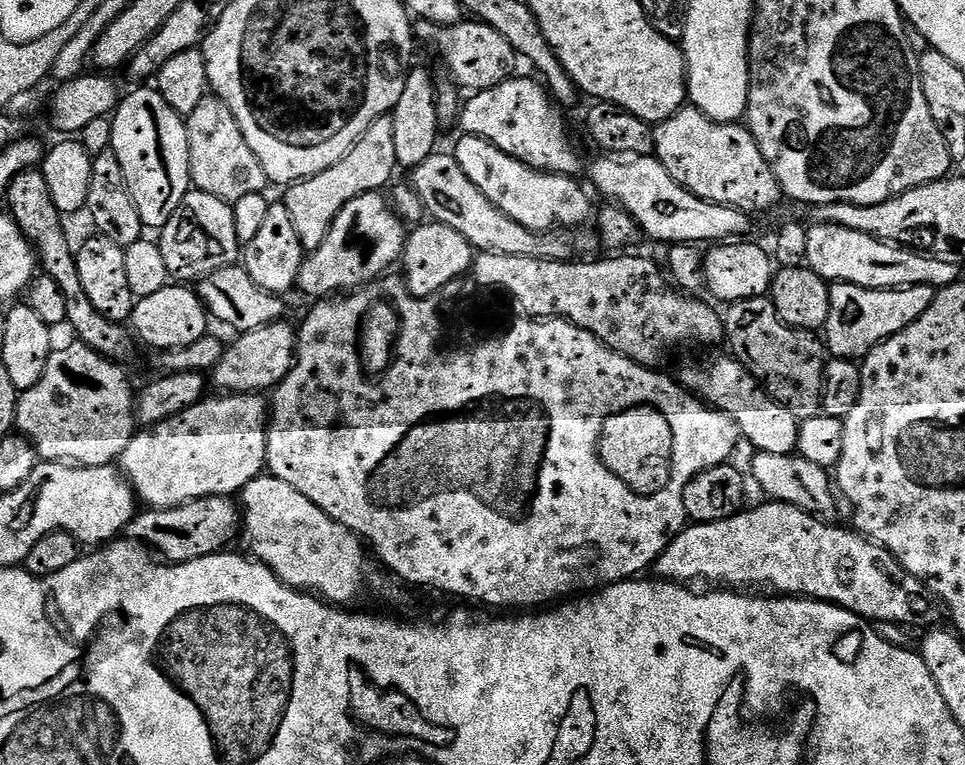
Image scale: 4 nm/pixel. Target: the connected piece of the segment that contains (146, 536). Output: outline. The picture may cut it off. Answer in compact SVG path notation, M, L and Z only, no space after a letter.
M211 496L173 508L144 510L124 527L123 535L147 546L153 553L161 552L169 564L188 564L198 558L225 551L232 539L237 539L242 524L242 512L235 499Z

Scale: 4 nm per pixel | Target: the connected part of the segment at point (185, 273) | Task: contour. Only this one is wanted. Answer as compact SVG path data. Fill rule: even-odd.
M195 190L186 193L182 206L172 215L170 222L166 222L159 236L166 270L175 279L177 276L180 282L196 282L211 272L231 268L242 256L238 230L234 228L232 204L222 198L214 198L214 194Z

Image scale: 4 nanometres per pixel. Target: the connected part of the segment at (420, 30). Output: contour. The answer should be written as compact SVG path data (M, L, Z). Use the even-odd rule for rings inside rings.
M475 18L465 19L459 24L441 26L432 24L428 20L420 20L414 28L415 35L420 36L428 44L433 44L440 51L446 67L452 71L452 76L464 88L469 88L469 93L478 93L490 90L507 80L515 77L516 58L518 51L490 25L481 23Z

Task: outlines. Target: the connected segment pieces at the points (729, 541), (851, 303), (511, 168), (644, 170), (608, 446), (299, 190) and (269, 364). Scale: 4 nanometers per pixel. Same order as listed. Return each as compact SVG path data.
M764 502L764 503L768 503L768 504L762 505L761 508L750 509L751 507L749 507L747 510L740 511L740 513L737 514L737 516L731 516L730 518L726 518L725 520L719 520L718 522L710 522L709 524L698 524L695 522L689 523L686 527L684 527L684 529L679 534L677 534L677 536L672 537L672 539L668 541L668 545L666 546L666 550L663 552L662 555L660 555L659 558L657 558L656 563L654 565L655 575L657 577L659 577L659 579L661 579L661 580L671 580L673 584L683 584L685 586L688 586L693 583L691 580L705 580L705 582L708 583L705 585L727 586L729 589L732 589L732 590L748 590L748 589L751 589L751 588L748 588L751 586L751 584L765 584L766 587L773 588L773 590L772 589L768 589L768 590L771 590L773 593L776 593L776 594L783 594L786 596L794 596L797 598L807 598L810 600L825 600L827 604L837 604L838 607L845 608L846 610L850 610L852 613L854 613L855 616L860 616L861 618L863 618L863 620L867 620L869 622L880 621L882 623L897 624L900 626L907 626L906 624L913 624L913 626L916 628L924 628L925 627L924 629L927 629L929 626L932 626L932 625L927 626L927 624L934 623L935 620L939 618L939 616L942 616L941 609L938 607L938 601L937 601L936 597L933 596L932 591L929 588L927 588L926 585L921 580L919 580L918 578L914 578L914 574L910 574L909 572L907 572L907 570L904 569L904 567L902 565L900 565L897 562L897 560L895 558L893 558L893 556L891 556L888 553L888 551L886 551L886 549L884 547L881 546L881 544L873 544L871 540L868 540L866 537L860 535L859 532L857 532L855 530L849 530L847 527L845 527L846 529L835 528L834 525L828 524L828 523L832 523L832 522L825 522L823 519L812 516L810 513L804 512L802 509L795 508L794 506L790 506L789 504L781 504L779 502Z
M833 283L830 288L830 314L826 325L826 348L833 357L859 361L868 355L877 344L888 340L891 336L897 336L906 326L910 326L917 318L925 312L934 302L937 289L931 288L928 284L914 284L903 288L863 288L853 284Z
M464 134L460 138L454 155L462 170L466 170L466 178L470 178L494 206L514 218L514 222L535 232L547 232L557 226L568 226L564 224L580 224L587 218L588 196L575 184L575 179L532 169L482 137Z
M638 156L621 162L616 158L600 158L592 164L592 180L596 188L604 196L613 196L615 203L629 212L635 218L637 225L648 236L656 240L669 240L669 245L691 244L704 246L709 242L728 242L733 238L744 238L748 232L749 213L731 208L729 204L715 204L709 200L698 198L692 192L687 192L681 184L670 178L670 174L660 165L659 160L652 156Z
M650 400L636 402L636 410L608 422L602 440L602 452L608 464L641 492L663 490L668 477L668 443L670 430L664 418L658 414L658 404Z
M391 115L379 116L338 163L322 170L322 174L287 185L285 192L288 193L282 196L282 202L286 210L290 210L290 218L294 218L294 226L298 226L300 240L306 246L315 246L324 239L334 218L351 200L367 192L387 189L388 179L395 172L398 172L398 165L394 154L394 122Z
M276 321L274 323L267 324L266 326L262 326L258 330L250 330L249 332L242 332L239 333L235 337L236 341L233 342L231 345L230 343L225 347L224 353L222 354L222 358L218 363L216 363L215 368L211 369L210 372L210 380L217 384L219 391L224 394L252 394L255 393L257 390L264 390L260 388L268 388L267 390L275 389L277 384L281 384L283 380L287 378L290 374L290 370L292 369L292 365L296 362L296 345L298 343L298 332L297 329L293 326L293 328L288 324L289 321Z

